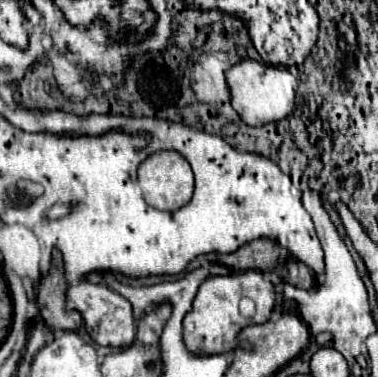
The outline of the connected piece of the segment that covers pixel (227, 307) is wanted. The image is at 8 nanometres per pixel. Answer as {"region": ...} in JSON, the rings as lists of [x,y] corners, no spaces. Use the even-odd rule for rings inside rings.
{"region":[[[246,270],[242,274],[234,276],[214,276],[206,278],[202,286],[198,288],[198,294],[192,302],[192,310],[184,318],[184,342],[186,348],[192,354],[224,354],[236,348],[236,336],[238,332],[250,324],[250,320],[242,318],[238,312],[240,298],[252,298],[256,306],[266,306],[266,318],[262,322],[268,322],[270,312],[274,308],[274,286],[272,282],[264,280],[262,272],[258,270]]]}

